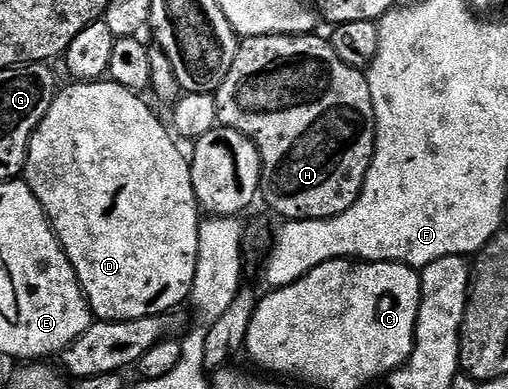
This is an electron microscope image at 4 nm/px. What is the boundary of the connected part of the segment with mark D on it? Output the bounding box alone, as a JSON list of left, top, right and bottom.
[24,19,203,321]

